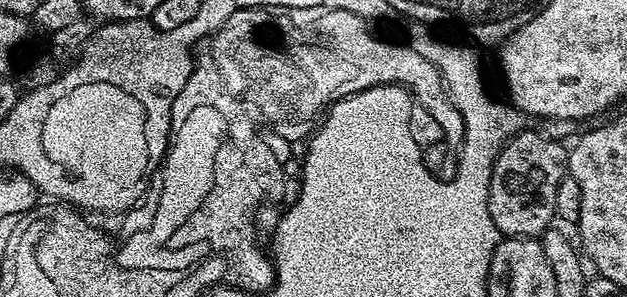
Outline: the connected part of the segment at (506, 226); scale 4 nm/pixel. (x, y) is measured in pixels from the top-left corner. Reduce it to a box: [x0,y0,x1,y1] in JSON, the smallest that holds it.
[488,129,568,239]

